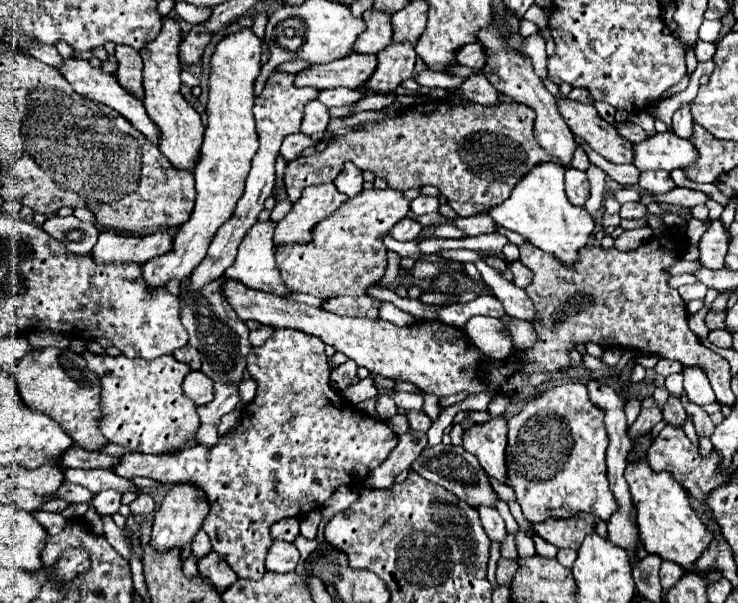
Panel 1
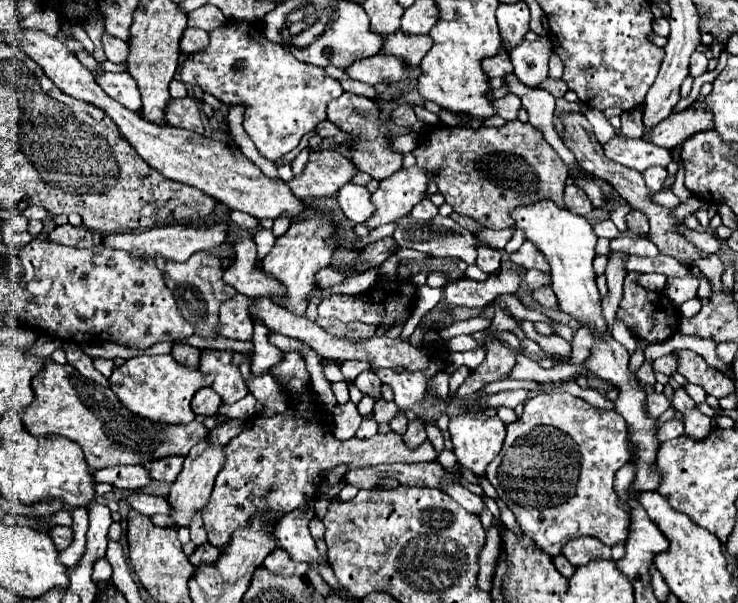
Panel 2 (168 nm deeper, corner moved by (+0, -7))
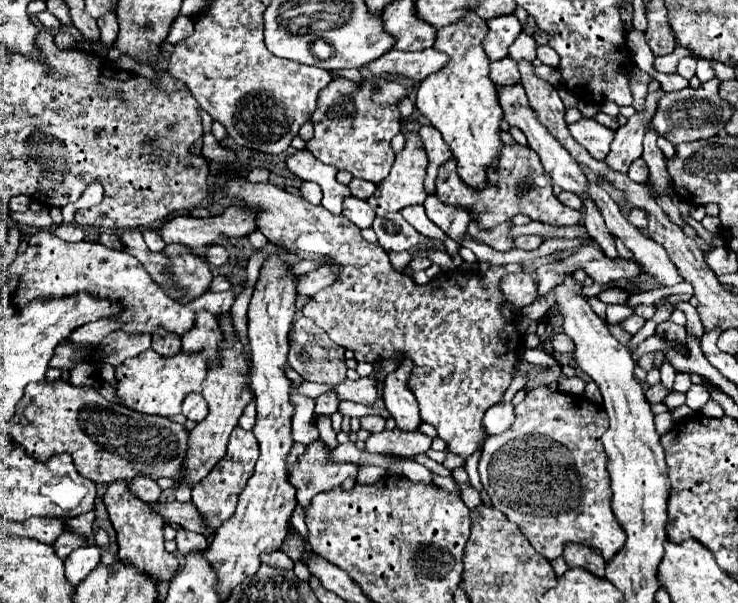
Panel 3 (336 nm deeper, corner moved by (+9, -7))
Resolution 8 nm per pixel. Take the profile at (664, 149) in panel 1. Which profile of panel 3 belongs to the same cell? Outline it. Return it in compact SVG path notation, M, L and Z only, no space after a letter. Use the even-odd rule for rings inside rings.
M583 118L583 120L575 122L575 124L569 124L569 132L597 160L605 160L607 158L607 154L611 150L609 148L611 140L615 136L615 132L611 128L601 126L593 118Z

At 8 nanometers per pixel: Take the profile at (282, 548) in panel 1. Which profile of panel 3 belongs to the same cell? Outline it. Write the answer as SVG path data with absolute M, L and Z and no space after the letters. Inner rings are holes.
M277 550L277 552L271 552L271 554L263 554L261 556L261 562L273 566L273 568L283 568L283 570L293 570L293 560L283 552L283 550Z

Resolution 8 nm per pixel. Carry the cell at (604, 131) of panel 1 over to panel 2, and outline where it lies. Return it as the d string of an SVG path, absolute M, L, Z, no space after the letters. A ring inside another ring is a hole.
M638 108L632 110L632 112L624 112L620 116L620 120L622 120L622 128L620 128L622 136L630 136L630 138L640 138L642 136L642 130L644 130L642 112Z

